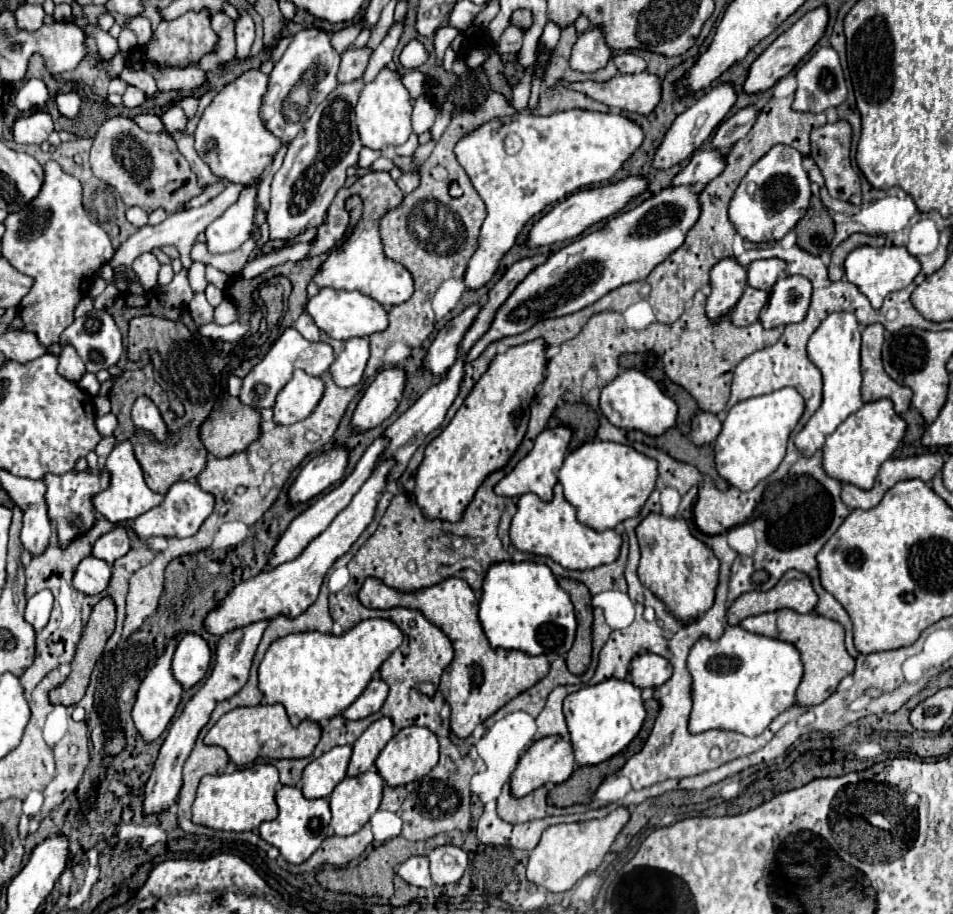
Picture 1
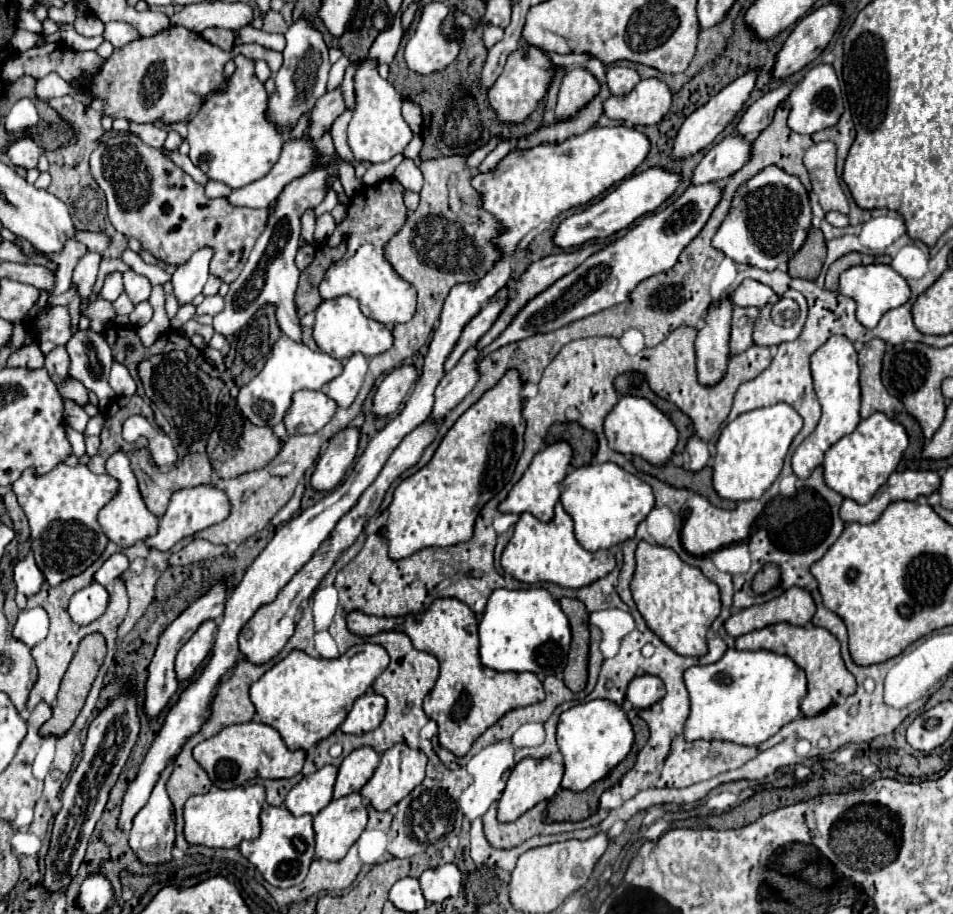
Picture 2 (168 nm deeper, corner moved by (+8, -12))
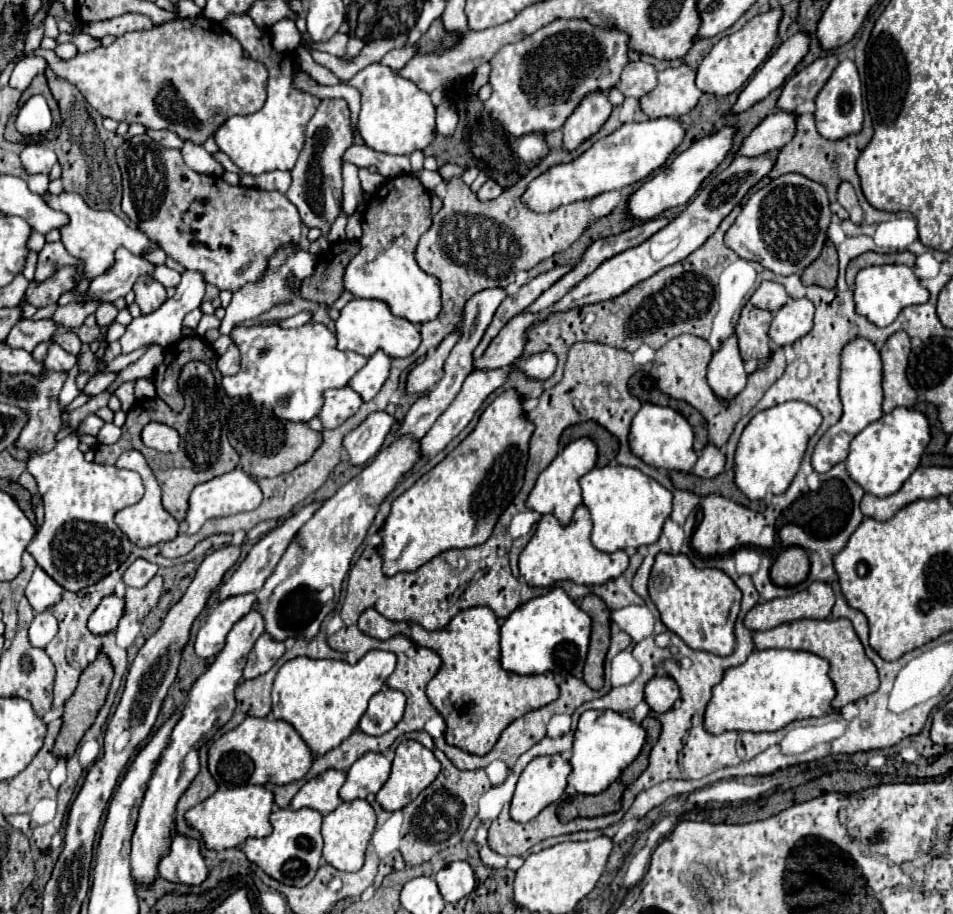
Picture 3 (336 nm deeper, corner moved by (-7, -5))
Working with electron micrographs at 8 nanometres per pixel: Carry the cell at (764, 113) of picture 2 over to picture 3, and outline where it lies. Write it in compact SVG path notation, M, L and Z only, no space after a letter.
M826 55L816 59L800 73L796 73L792 79L788 79L784 85L782 97L778 99L778 109L794 111L800 103L808 99L816 99L816 93L820 93L820 89L824 87L824 81L828 81L836 65L838 65L838 57Z

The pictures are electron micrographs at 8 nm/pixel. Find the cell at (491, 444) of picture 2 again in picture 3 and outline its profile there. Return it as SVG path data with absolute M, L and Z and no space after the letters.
M512 389L498 395L482 413L476 429L444 461L440 461L440 465L422 475L408 491L392 501L390 515L382 527L382 573L386 577L396 573L410 573L448 549L482 545L492 535L500 513L504 513L522 487L532 431L534 425L526 419L518 393Z

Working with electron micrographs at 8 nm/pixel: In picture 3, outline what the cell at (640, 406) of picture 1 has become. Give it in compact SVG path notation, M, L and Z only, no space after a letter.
M644 403L642 409L638 411L638 415L632 421L628 441L630 441L632 453L636 457L640 457L646 465L652 465L656 469L690 473L692 465L696 463L696 453L692 449L692 441L694 441L692 427L678 411L674 411L670 407Z

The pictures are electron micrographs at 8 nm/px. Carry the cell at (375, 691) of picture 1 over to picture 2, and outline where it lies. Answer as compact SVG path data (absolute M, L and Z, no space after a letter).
M369 688L363 696L355 700L353 710L341 724L341 730L345 734L371 732L381 724L383 716L385 716L385 698Z

